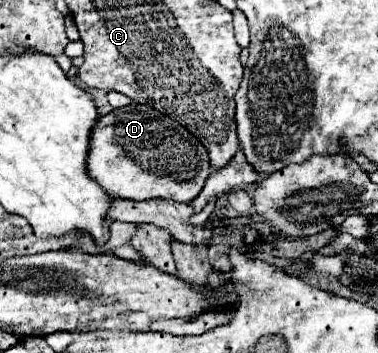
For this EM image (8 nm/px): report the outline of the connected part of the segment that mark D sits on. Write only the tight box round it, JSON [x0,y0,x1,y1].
[88,104,210,204]

